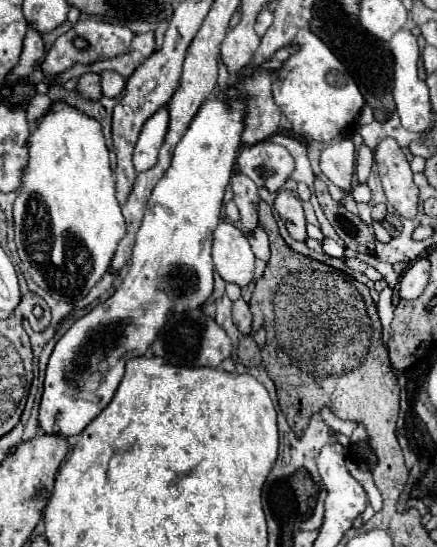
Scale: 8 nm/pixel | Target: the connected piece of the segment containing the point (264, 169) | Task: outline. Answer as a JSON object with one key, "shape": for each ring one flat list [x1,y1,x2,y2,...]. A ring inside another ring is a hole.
{"shape":[[263,140,241,148,235,162,235,172,249,176,259,188,277,192,291,176,293,166,293,156,285,146]]}

